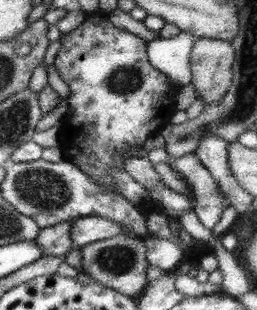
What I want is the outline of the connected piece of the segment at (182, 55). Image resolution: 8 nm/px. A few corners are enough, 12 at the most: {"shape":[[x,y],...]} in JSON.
{"shape":[[180,30],[146,42],[147,60],[172,85],[191,83],[195,37]]}

